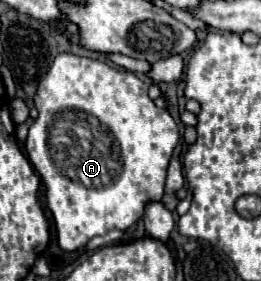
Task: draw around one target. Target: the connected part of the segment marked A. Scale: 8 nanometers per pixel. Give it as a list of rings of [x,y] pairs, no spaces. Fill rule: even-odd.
[[[60,53],[36,91],[38,119],[30,125],[26,153],[46,189],[46,203],[52,211],[58,245],[64,251],[78,251],[86,243],[112,229],[126,231],[144,215],[144,207],[160,201],[166,169],[178,145],[180,131],[166,109],[158,109],[148,97],[148,85],[130,71],[112,69],[104,61]]]

